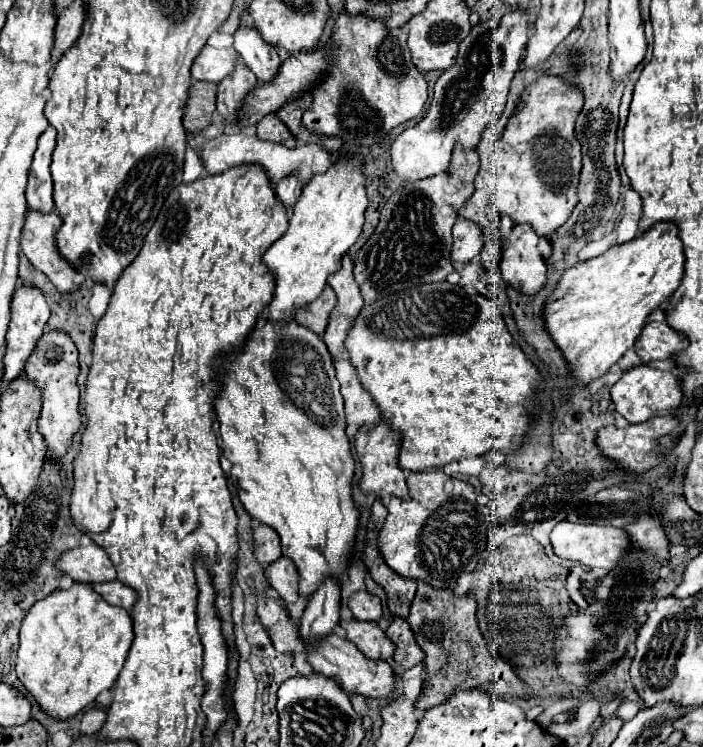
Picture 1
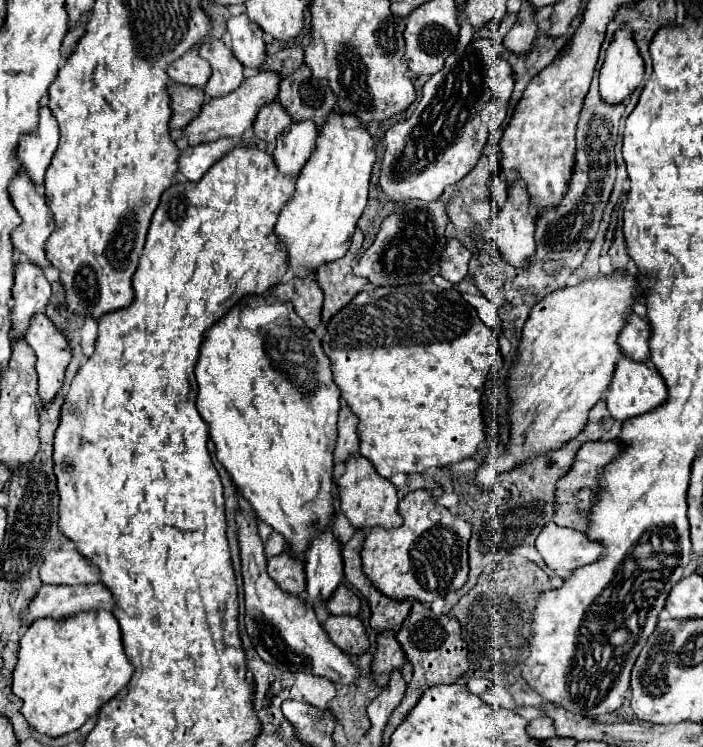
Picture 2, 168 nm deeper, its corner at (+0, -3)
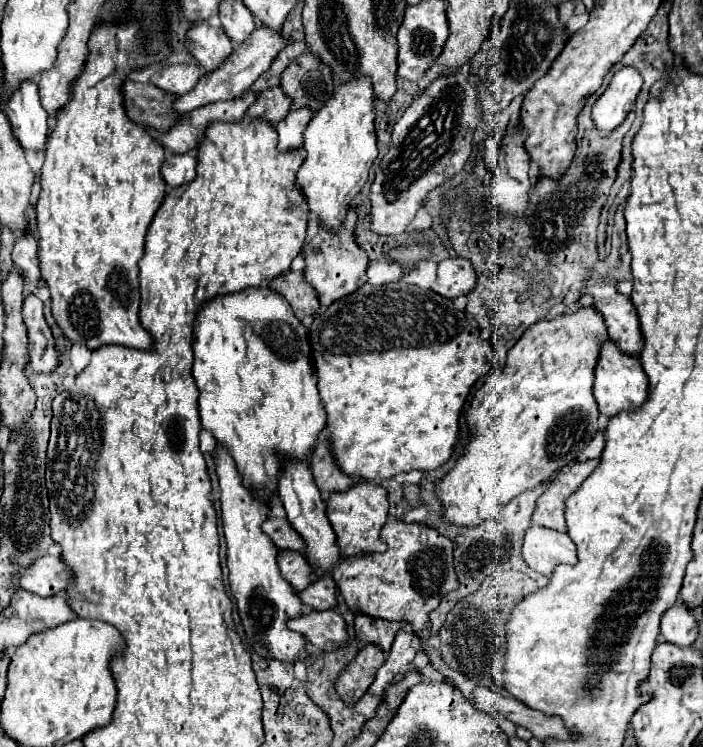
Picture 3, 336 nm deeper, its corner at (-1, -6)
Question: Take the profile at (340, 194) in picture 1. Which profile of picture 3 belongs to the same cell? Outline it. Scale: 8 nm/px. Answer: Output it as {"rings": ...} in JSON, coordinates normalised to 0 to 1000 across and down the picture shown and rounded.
{"rings":[[[501,106],[484,114],[469,135],[444,157],[441,146],[413,149],[395,167],[395,199],[401,205],[430,199],[432,181],[432,218],[421,237],[421,250],[435,266],[441,293],[481,309],[495,288],[504,264],[523,242],[523,229],[538,210],[532,178],[532,124],[526,106]]]}

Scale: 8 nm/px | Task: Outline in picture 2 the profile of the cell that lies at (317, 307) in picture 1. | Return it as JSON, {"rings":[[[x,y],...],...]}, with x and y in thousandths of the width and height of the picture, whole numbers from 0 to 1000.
{"rings":[[[445,369],[414,372],[385,386],[385,394],[394,399],[408,399],[417,404],[420,418],[431,426],[431,431],[448,442],[457,434],[457,412],[459,412],[459,391]]]}

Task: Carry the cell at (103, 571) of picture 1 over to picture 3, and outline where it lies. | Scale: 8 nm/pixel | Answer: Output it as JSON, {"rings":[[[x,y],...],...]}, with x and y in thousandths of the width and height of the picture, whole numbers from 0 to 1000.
{"rings":[[[75,727],[70,742],[48,751],[48,756],[37,767],[31,767],[31,788],[60,799],[71,799],[91,791],[97,780],[102,780],[102,764],[91,759],[91,748],[85,747],[85,742],[85,730]]]}

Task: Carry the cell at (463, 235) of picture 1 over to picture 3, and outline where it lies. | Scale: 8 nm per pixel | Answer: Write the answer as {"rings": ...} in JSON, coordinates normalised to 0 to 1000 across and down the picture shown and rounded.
{"rings":[[[637,344],[623,352],[623,371],[615,382],[615,390],[629,398],[649,400],[651,395],[663,395],[677,382],[677,365],[671,352],[660,344]]]}

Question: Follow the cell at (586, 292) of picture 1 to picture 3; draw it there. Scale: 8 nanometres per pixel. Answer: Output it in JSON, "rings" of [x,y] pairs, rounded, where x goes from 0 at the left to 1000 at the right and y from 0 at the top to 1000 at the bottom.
{"rings":[[[828,408],[817,419],[791,422],[788,427],[768,427],[754,435],[734,462],[723,470],[714,499],[697,502],[677,523],[663,564],[671,588],[649,625],[623,647],[623,665],[632,673],[632,692],[640,700],[674,705],[703,692],[725,668],[743,657],[777,644],[785,633],[819,617],[822,606],[839,593],[851,577],[851,539],[842,529],[845,497],[853,465],[868,456],[856,422],[842,408]]]}

